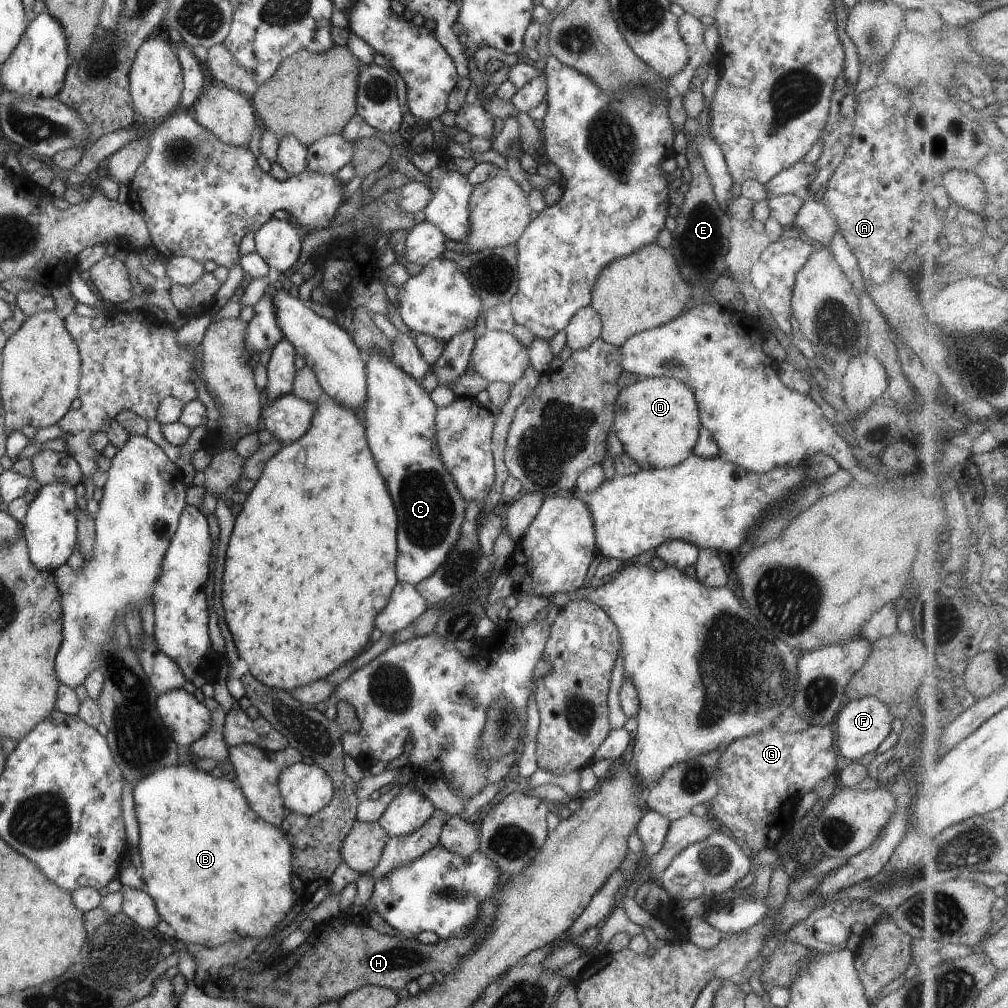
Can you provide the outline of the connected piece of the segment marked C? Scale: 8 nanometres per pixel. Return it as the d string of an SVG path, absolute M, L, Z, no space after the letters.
M369 350L369 354L363 355L365 360L365 374L367 378L365 379L365 404L363 404L364 409L364 431L365 438L367 441L367 446L373 455L373 460L375 461L375 466L381 474L381 478L385 481L385 486L387 486L387 492L391 494L391 500L393 500L393 506L395 507L395 512L397 515L397 530L396 530L396 547L397 554L395 557L395 576L399 582L409 583L415 586L419 582L423 582L425 578L429 578L435 570L439 568L447 560L447 554L451 552L451 548L455 546L455 540L459 538L459 526L461 522L465 520L465 508L466 503L459 490L455 488L453 484L453 478L447 474L447 470L443 468L443 462L439 458L439 450L435 446L435 430L433 430L433 424L435 424L435 411L436 406L433 404L433 401L430 400L430 396L427 392L421 387L420 384L417 384L413 378L409 378L407 374L401 372L395 364L392 363L392 360L380 350Z

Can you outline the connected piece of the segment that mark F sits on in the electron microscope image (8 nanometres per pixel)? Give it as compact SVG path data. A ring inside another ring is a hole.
M875 697L846 700L835 715L835 747L841 763L857 761L865 754L876 750L891 730L894 716L889 714L888 706Z

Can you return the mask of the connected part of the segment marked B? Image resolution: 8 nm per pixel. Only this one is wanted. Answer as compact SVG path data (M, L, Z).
M178 764L177 766L165 766L153 770L153 774L147 774L139 778L132 786L133 808L138 822L138 850L141 857L141 876L143 890L152 898L155 908L162 920L167 922L171 936L181 940L185 944L194 944L211 948L225 944L226 942L237 942L241 938L255 938L263 940L263 936L271 934L275 926L287 916L295 898L291 890L291 846L287 844L287 838L283 838L280 827L271 826L265 820L253 812L237 784L222 777L213 778L208 773L197 770L191 764Z

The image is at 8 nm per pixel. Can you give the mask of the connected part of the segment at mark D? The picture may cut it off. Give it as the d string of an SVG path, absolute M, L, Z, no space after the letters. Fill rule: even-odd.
M642 377L623 387L613 402L612 431L622 444L622 450L640 468L671 468L692 455L697 442L700 420L694 394L679 380L667 377Z

